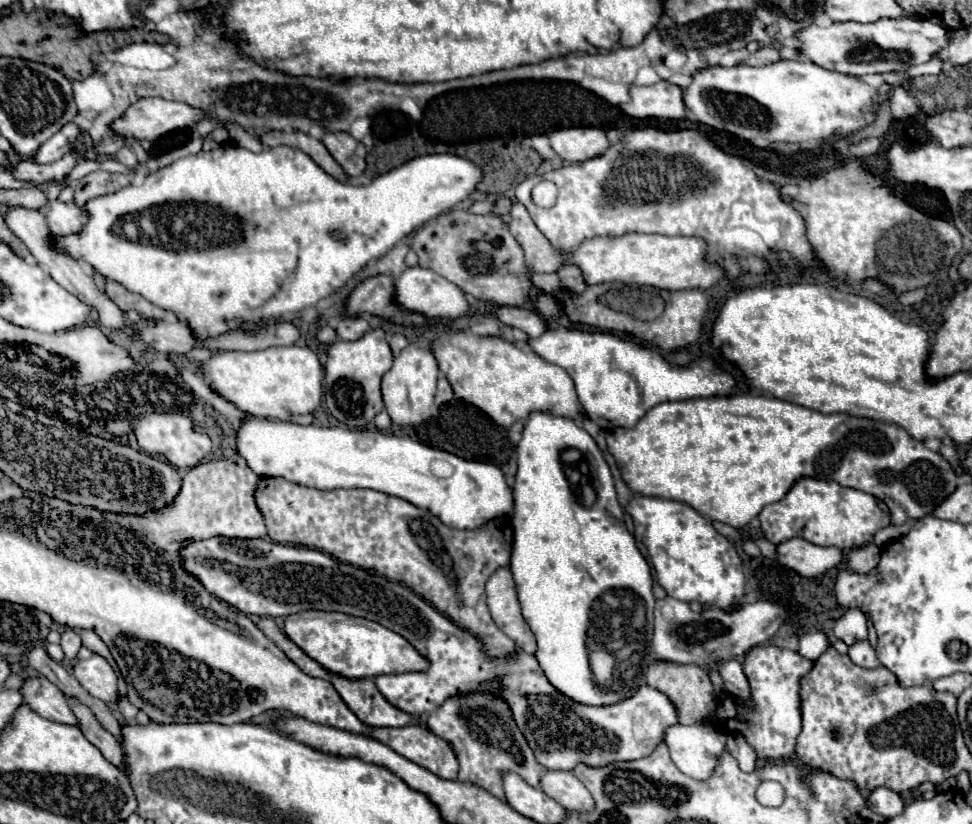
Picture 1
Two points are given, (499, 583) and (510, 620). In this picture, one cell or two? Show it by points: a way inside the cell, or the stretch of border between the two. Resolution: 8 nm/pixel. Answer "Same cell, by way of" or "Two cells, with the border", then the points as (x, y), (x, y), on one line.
Same cell, by way of (506, 619)

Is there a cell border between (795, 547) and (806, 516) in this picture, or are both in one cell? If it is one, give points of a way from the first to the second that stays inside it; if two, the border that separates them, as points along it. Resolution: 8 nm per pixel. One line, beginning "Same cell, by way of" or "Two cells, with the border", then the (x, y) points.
Two cells, with the border (776, 545), (790, 538), (800, 537), (818, 546), (839, 548), (845, 553)

